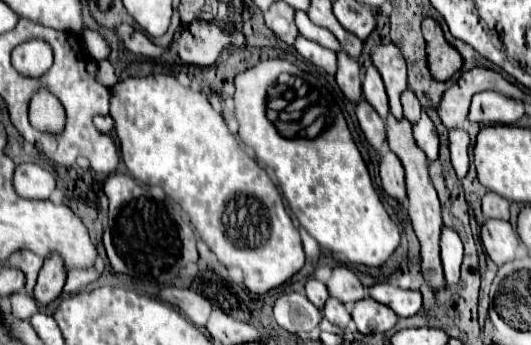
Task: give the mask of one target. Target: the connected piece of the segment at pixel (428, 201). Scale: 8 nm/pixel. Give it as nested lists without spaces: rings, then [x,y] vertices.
[[[387,117],[387,143],[389,149],[399,157],[399,161],[405,167],[405,175],[407,175],[407,211],[409,211],[409,219],[413,223],[415,235],[421,243],[421,273],[427,281],[427,285],[437,293],[445,287],[445,277],[443,277],[443,267],[441,267],[441,259],[439,259],[439,235],[441,235],[441,205],[437,199],[437,191],[433,189],[433,183],[429,179],[427,173],[427,165],[429,161],[425,159],[425,153],[421,153],[421,149],[417,149],[417,143],[413,139],[413,131],[409,121],[405,121],[405,117],[401,121],[395,121],[395,117]]]

